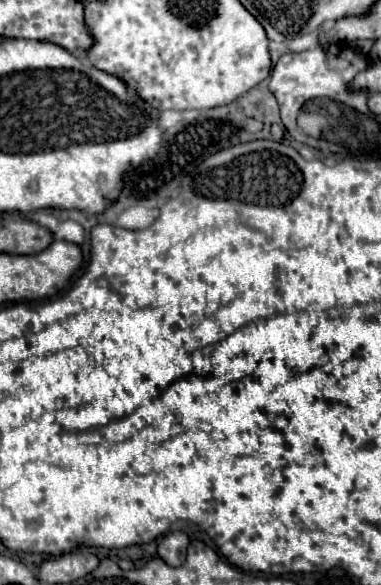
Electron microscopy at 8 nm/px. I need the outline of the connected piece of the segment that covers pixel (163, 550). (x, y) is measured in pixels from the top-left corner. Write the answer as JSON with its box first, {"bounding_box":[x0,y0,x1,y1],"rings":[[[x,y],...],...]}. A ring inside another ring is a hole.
{"bounding_box":[157,531,189,567],"rings":[[[171,531],[157,545],[157,553],[169,567],[179,567],[185,559],[187,547],[189,547],[189,537],[183,531]]]}

